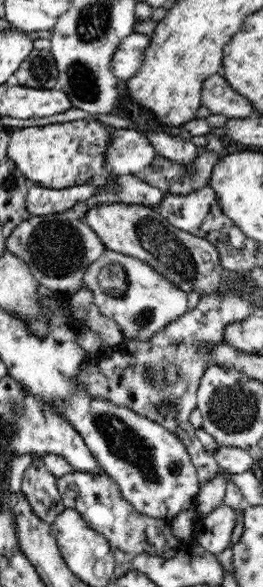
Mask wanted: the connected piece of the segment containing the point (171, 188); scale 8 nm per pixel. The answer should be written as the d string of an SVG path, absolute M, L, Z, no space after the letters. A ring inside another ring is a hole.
M199 148L191 164L181 164L157 154L143 170L141 179L163 193L187 195L209 186L213 167L221 156L207 148Z

